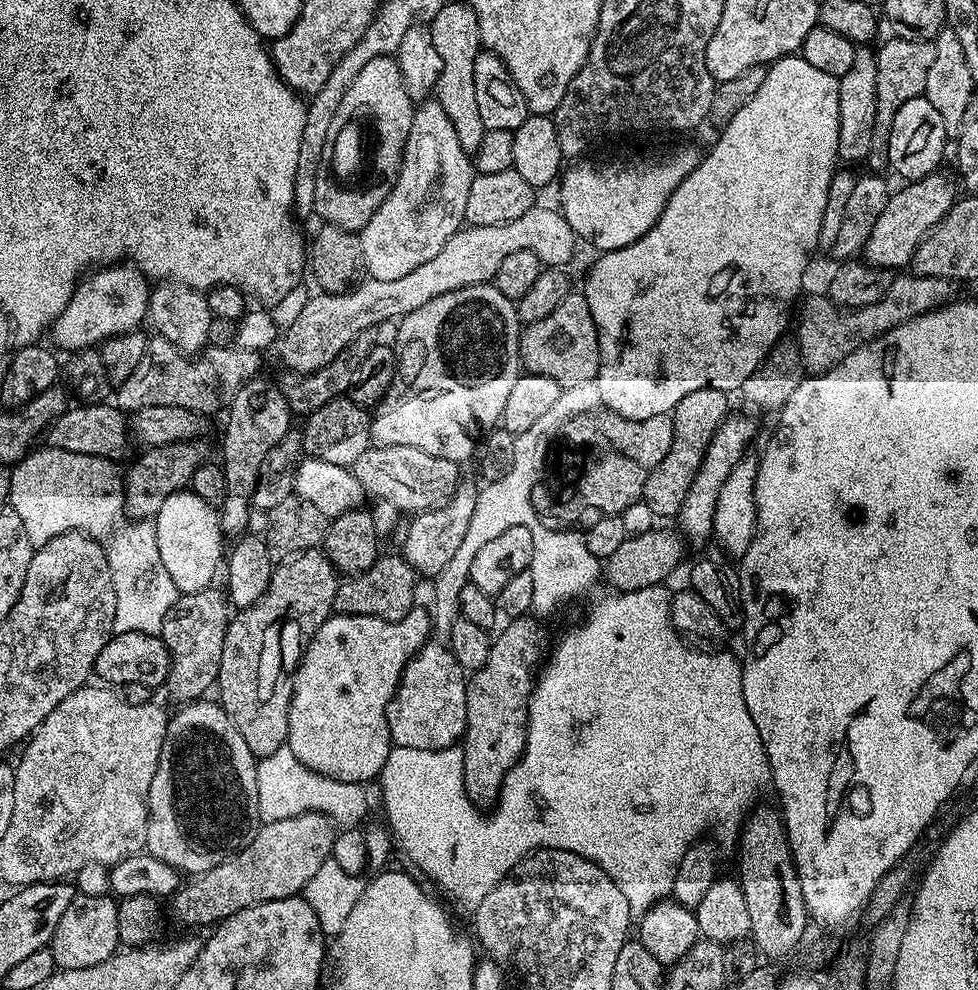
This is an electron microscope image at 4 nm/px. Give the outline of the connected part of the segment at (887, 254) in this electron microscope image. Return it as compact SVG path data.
M937 170L928 176L923 176L918 181L905 183L889 195L886 206L882 206L882 214L878 214L878 222L874 222L874 230L870 230L870 238L866 238L866 246L862 253L863 263L873 264L875 268L887 268L889 270L904 270L912 263L912 255L916 252L920 243L928 237L935 224L942 222L942 218L958 199L956 188L948 176L943 176L943 171Z

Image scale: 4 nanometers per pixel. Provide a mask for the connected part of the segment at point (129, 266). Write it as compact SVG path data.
M117 262L107 266L97 267L89 271L77 283L76 289L72 292L72 301L68 303L68 309L64 311L58 319L53 320L50 325L51 343L57 349L65 348L65 353L81 352L84 348L96 348L105 340L121 336L127 332L137 331L141 327L140 323L149 319L148 314L148 293L150 291L150 281L144 273L138 271L135 263Z

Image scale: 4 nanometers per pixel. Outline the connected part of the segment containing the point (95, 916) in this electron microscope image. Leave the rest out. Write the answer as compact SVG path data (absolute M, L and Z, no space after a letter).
M80 894L72 899L70 906L66 906L66 914L58 918L58 926L52 935L50 949L57 969L86 970L86 966L98 966L98 962L106 962L106 958L116 955L120 944L116 905L117 901L108 894L100 897L86 897Z

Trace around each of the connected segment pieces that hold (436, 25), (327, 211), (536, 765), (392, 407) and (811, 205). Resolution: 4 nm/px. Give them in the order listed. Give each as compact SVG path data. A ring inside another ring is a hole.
M450 2L438 10L430 27L434 50L438 50L438 58L442 58L442 74L438 74L434 98L442 110L446 110L446 118L450 118L450 126L454 126L454 131L458 134L458 142L462 142L462 150L474 154L484 133L474 91L474 58L478 58L482 50L478 18L474 18L474 10L470 10L467 2Z
M395 55L379 56L372 59L371 62L366 62L366 66L362 66L358 78L354 78L354 82L350 82L350 90L346 90L342 103L338 105L338 111L334 113L334 125L341 126L353 122L363 122L362 120L369 120L372 123L372 128L376 131L376 149L372 152L372 169L369 170L368 177L365 178L361 188L343 188L345 185L337 182L331 175L321 174L318 176L318 182L314 186L312 210L317 217L321 216L319 219L323 223L338 226L338 230L359 234L366 226L366 222L370 222L374 210L378 210L378 206L382 206L382 202L386 202L386 194L390 194L390 190L398 178L404 157L406 138L410 138L410 126L416 117L416 110L417 105L410 98L410 94L406 94L402 70Z
M655 584L649 588L642 590L634 590L633 592L618 592L615 590L609 591L609 596L604 596L592 609L588 612L588 621L581 626L577 632L568 632L556 644L556 649L552 652L552 657L547 657L546 663L539 669L538 679L535 681L532 696L528 700L528 737L526 738L526 746L524 753L520 756L513 768L504 776L504 784L500 788L500 798L498 803L491 809L492 816L488 816L485 820L480 820L479 811L474 810L472 799L464 795L464 750L463 747L453 746L450 748L443 748L442 750L424 750L424 770L426 772L434 772L434 782L444 782L444 800L452 800L452 808L460 808L460 816L468 816L468 830L480 834L478 838L478 846L488 848L490 852L506 852L512 861L514 858L523 860L525 856L530 855L538 848L557 848L558 850L566 850L573 852L579 856L583 856L590 862L594 862L601 870L606 873L610 879L622 890L622 894L626 894L629 904L639 905L640 896L653 896L653 901L659 902L669 895L672 889L672 883L676 877L676 869L674 862L679 861L681 855L687 851L689 844L701 839L705 835L704 832L711 826L712 820L717 820L720 824L728 824L731 820L739 821L740 804L751 805L752 800L752 775L755 772L768 772L768 755L764 753L764 743L758 734L758 726L754 726L754 718L750 718L750 710L746 710L746 698L742 690L742 674L744 673L741 661L736 660L732 656L724 656L725 654L713 654L711 652L697 652L695 648L689 648L684 640L676 633L676 628L672 624L672 596L667 592L667 587Z
M495 283L475 284L474 286L466 286L465 288L442 294L438 298L426 302L426 306L418 306L418 310L414 310L402 317L399 324L400 329L396 332L396 344L394 343L394 351L396 353L394 382L390 382L390 390L386 390L386 394L371 413L373 441L379 446L414 446L418 450L426 450L426 454L434 454L438 458L446 458L457 462L470 459L472 451L474 451L473 456L477 451L478 441L481 439L482 433L491 429L499 421L502 414L502 406L506 406L506 397L509 396L511 388L514 387L514 382L518 382L518 378L522 374L520 362L522 325L520 319L516 316L515 303L505 298L496 289Z
M799 54L783 56L782 59L775 61L775 63L768 68L768 73L762 82L762 86L758 86L758 94L754 94L754 98L750 98L750 102L746 102L746 106L742 106L742 110L738 110L738 114L734 114L734 118L730 118L730 122L723 125L721 132L724 133L717 138L716 145L714 145L708 153L705 151L703 155L701 155L700 165L681 182L678 186L678 190L674 190L674 194L670 194L670 202L666 202L666 210L662 210L662 214L658 218L656 225L642 238L635 240L630 246L619 248L613 252L603 253L603 255L599 257L601 260L589 270L588 281L582 285L582 291L586 302L590 306L590 314L594 318L594 326L598 334L598 346L600 347L600 373L596 375L594 383L598 386L598 390L602 390L602 405L607 411L622 414L622 418L641 420L642 418L669 415L672 409L678 406L678 402L682 402L682 398L686 398L686 394L691 394L694 390L713 388L714 390L722 390L729 394L735 393L742 386L742 382L746 382L746 378L750 378L750 374L754 374L754 370L758 370L758 366L768 357L768 351L772 349L775 344L780 343L782 337L785 335L784 327L788 324L788 315L790 315L791 312L793 315L794 309L801 299L802 291L800 292L800 287L804 284L804 271L807 270L808 263L812 260L812 251L817 251L820 242L822 214L826 211L826 194L830 190L830 178L833 172L837 171L838 168L839 85L840 82L837 77L825 74L822 70L816 69L815 66L810 66L810 62L806 62L803 56Z

